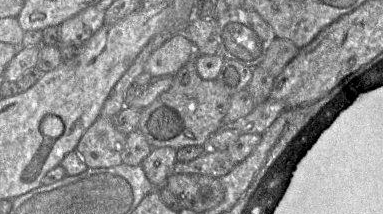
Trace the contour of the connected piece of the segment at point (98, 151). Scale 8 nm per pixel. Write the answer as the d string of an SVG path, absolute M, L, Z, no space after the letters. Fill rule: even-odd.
M99 118L87 129L76 150L89 168L122 164L126 135L117 130L113 119Z

